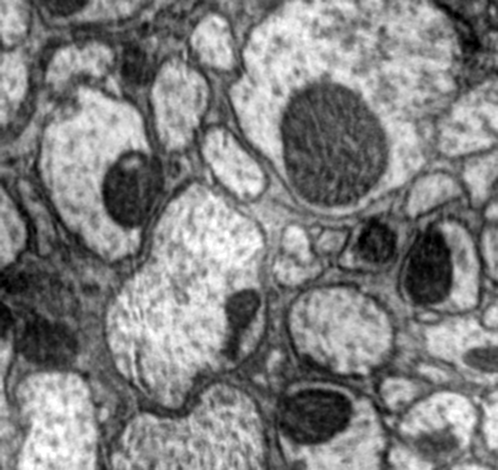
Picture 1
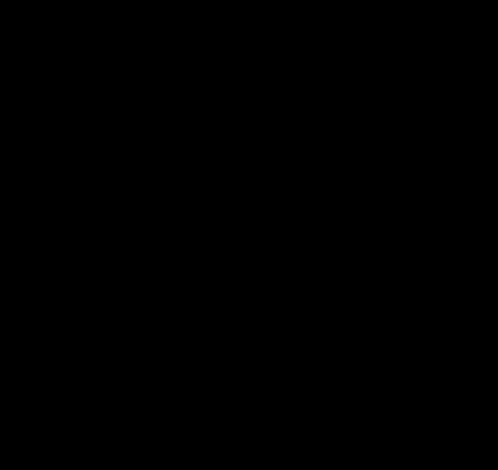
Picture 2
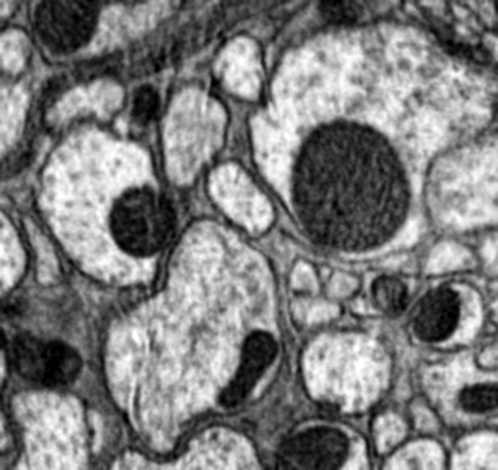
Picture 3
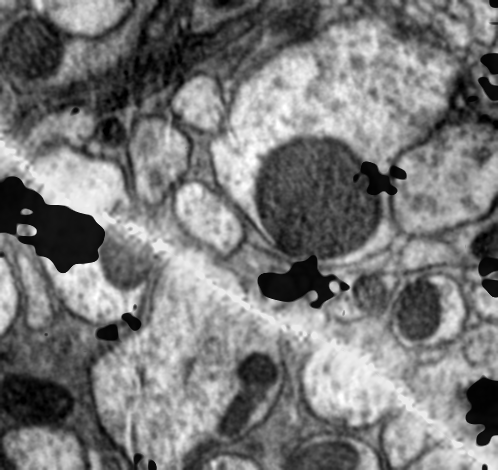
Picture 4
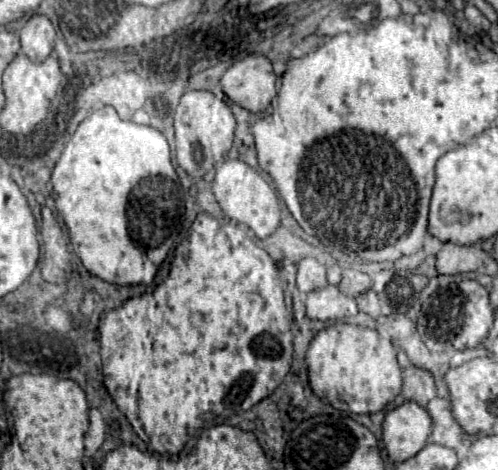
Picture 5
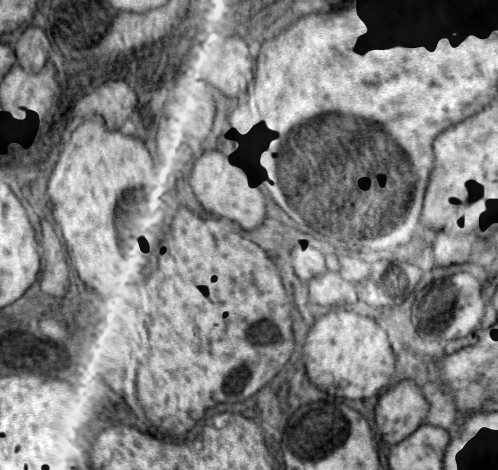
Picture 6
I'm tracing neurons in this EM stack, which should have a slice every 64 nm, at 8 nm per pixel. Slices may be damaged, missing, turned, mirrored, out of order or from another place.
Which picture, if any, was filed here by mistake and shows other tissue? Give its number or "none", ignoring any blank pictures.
none

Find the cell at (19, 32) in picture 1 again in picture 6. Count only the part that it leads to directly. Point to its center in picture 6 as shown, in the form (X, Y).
(33, 50)

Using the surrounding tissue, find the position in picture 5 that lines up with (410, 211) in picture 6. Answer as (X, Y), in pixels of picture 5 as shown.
(415, 226)

